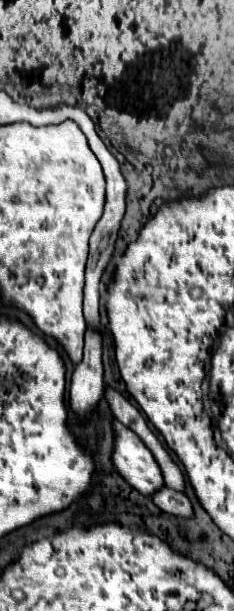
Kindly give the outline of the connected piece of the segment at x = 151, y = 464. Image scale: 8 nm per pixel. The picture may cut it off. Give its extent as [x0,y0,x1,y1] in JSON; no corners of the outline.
[112,420,162,496]

